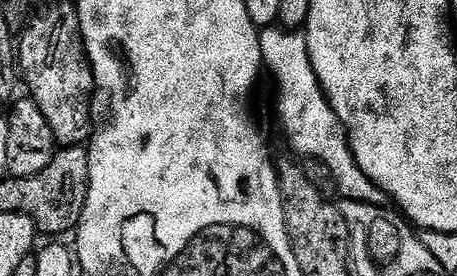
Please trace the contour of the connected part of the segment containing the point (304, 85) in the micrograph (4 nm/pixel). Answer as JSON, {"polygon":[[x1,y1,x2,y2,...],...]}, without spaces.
{"polygon":[[270,26,260,33,260,37,261,59,268,75,270,72,277,83,277,116,285,127,285,136,289,139,290,146,301,158,318,160,323,162,323,166,327,166,332,187,337,187,341,200,384,205,387,200,384,190,375,186,375,182,371,182,371,178,367,178,367,174,363,174,363,170,359,170,355,162,345,128,317,81,304,35,297,30]]}

